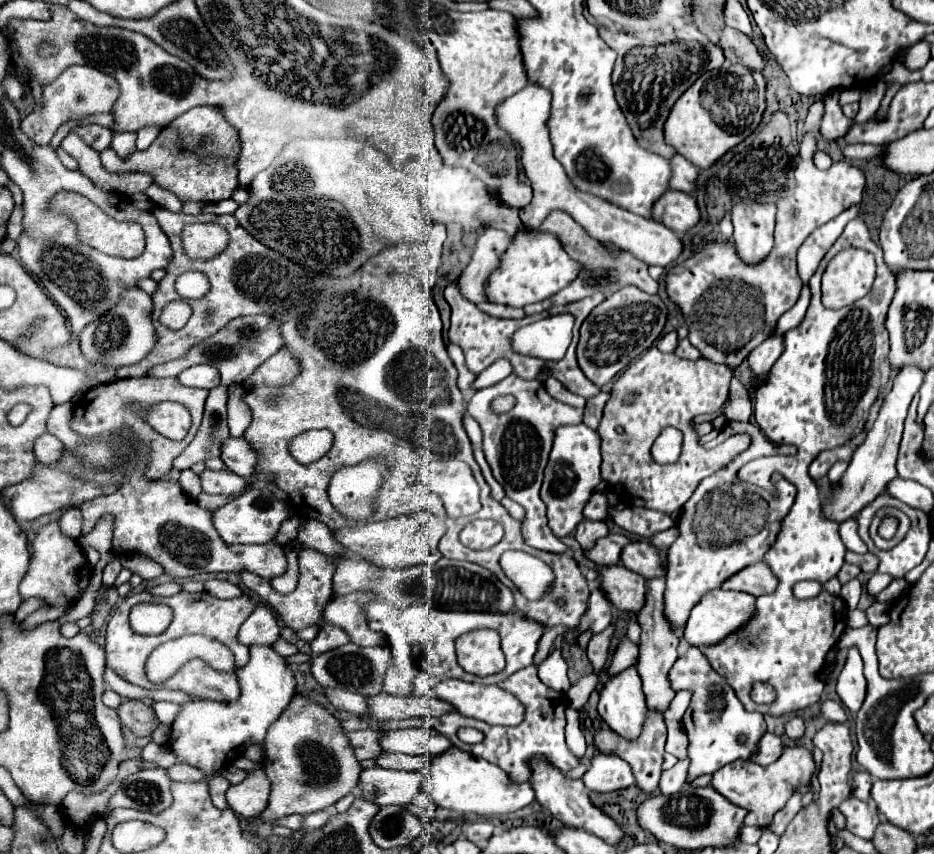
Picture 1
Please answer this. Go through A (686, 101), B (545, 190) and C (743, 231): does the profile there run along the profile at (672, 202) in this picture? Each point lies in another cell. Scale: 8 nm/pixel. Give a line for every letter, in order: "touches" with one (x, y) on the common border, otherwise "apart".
A: apart
B: touches (665, 225)
C: apart

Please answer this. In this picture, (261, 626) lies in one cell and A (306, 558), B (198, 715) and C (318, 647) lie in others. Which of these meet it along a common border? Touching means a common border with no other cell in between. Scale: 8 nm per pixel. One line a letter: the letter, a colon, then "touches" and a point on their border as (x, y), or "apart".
A: touches (272, 610)
B: touches (261, 644)
C: apart

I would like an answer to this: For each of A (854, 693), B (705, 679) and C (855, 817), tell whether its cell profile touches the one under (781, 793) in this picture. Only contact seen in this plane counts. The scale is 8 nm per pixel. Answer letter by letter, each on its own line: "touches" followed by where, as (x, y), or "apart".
A: apart
B: touches (729, 762)
C: apart

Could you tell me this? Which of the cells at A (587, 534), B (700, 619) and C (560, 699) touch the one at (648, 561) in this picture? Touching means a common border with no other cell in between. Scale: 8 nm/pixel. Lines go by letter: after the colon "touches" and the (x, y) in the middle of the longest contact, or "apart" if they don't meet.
A: apart
B: apart
C: apart

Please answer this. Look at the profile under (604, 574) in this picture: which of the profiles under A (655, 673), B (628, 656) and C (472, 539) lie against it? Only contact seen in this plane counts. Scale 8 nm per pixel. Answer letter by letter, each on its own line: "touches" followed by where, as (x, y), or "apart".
A: touches (644, 596)
B: apart
C: apart

